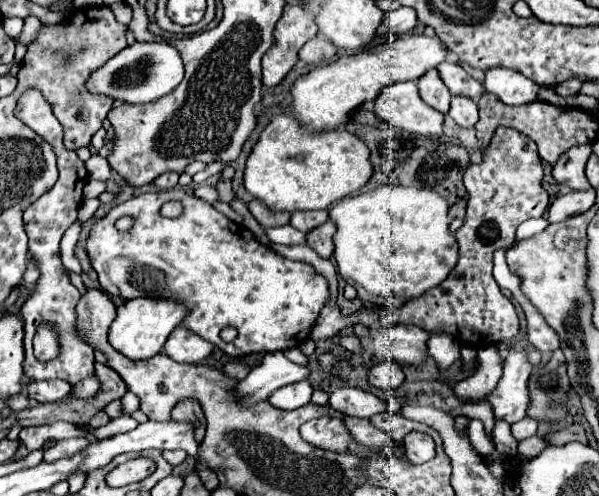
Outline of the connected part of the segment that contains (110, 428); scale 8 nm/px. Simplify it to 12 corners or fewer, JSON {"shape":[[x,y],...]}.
{"shape":[[131,416],[113,418],[107,426],[89,424],[79,428],[95,438],[107,438],[119,432],[129,432],[139,422]]}

